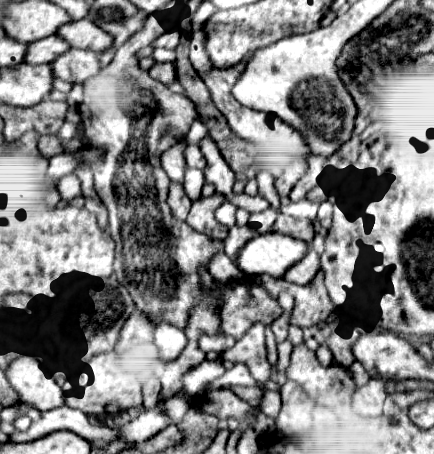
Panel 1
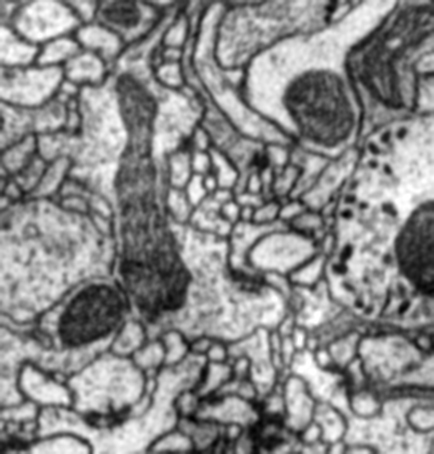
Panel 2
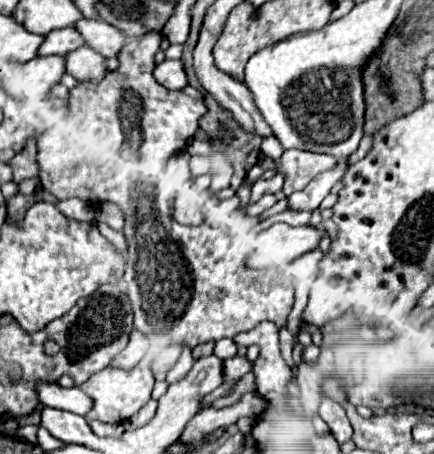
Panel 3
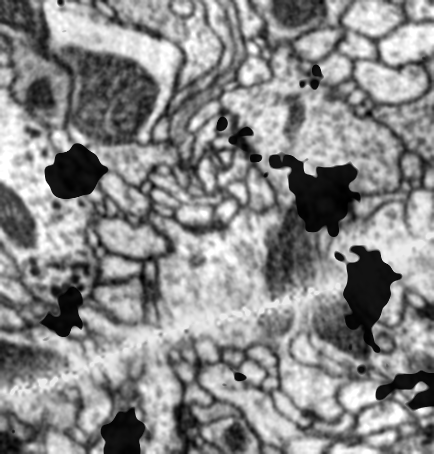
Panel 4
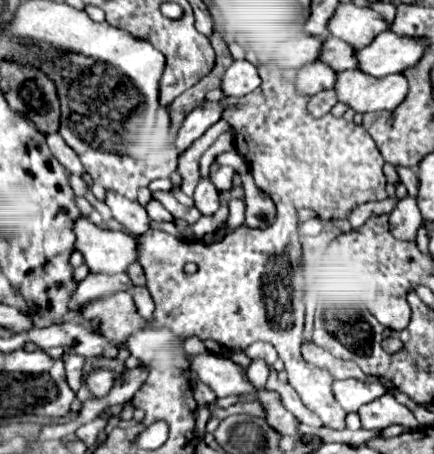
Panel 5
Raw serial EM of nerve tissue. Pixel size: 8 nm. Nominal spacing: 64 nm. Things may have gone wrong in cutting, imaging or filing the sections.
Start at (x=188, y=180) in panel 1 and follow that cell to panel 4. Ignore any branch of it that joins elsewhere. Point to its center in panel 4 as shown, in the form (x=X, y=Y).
(x=238, y=189)

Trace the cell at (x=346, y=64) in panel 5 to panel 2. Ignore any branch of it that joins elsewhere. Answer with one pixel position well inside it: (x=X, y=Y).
(x=53, y=52)

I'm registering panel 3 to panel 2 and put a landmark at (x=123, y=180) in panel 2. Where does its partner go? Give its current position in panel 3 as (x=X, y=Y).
(x=129, y=181)

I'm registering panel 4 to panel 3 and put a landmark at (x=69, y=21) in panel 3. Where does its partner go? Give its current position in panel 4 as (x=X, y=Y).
(x=359, y=25)

